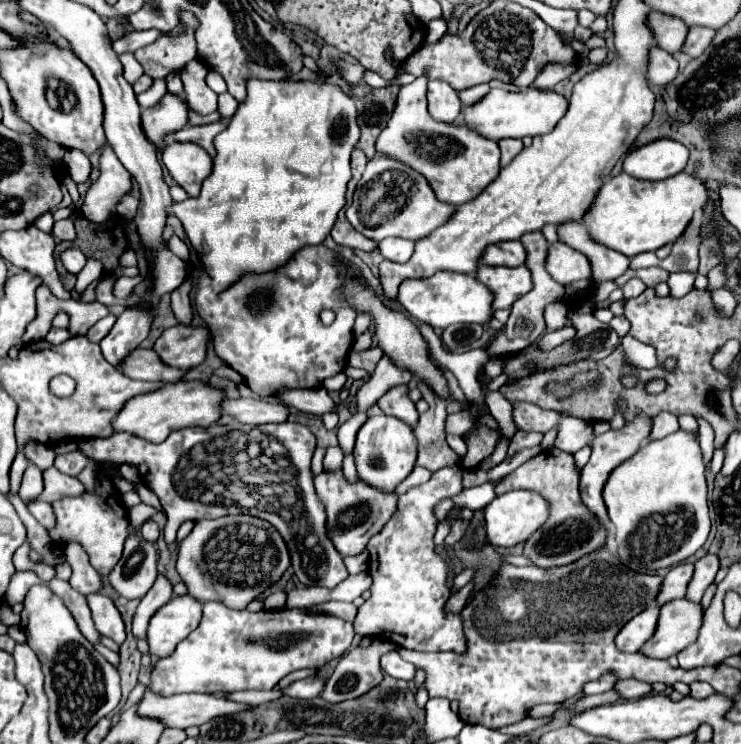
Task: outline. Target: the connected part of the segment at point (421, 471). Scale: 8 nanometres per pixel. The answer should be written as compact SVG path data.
M416 466L414 470L412 470L412 474L402 482L402 484L398 484L398 488L396 488L396 494L404 494L408 488L412 488L412 486L418 486L418 484L422 484L422 482L426 482L428 478L430 478L432 474L426 470L426 468L422 468L422 466Z

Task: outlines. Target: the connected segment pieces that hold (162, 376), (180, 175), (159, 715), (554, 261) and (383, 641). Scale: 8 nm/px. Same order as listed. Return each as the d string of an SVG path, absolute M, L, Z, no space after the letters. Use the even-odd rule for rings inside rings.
M136 348L122 364L120 370L124 376L130 376L134 380L150 380L150 382L178 382L184 378L188 370L182 368L170 368L168 364L162 364L160 356L154 350Z
M172 142L162 152L162 162L172 178L190 194L198 196L202 182L212 172L212 158L204 148L190 142Z
M146 688L144 698L138 704L136 714L142 718L152 718L162 722L166 728L188 728L188 726L200 726L216 716L222 714L234 714L234 712L242 712L248 710L250 706L246 704L238 704L238 702L230 702L224 700L222 696L214 696L214 694L174 694L174 696L158 696L156 692L150 692L150 688Z
M564 242L550 244L548 258L546 258L546 270L562 286L566 286L574 280L590 280L592 278L590 260L582 252L570 248Z
M374 638L366 648L352 648L338 662L332 678L326 682L322 698L330 704L358 698L382 682L380 656L396 650L388 638Z

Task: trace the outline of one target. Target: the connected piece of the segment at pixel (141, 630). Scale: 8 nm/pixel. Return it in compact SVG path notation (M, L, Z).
M158 576L154 586L148 590L148 594L140 600L140 604L136 608L136 614L134 614L134 620L132 620L132 634L134 634L136 640L146 638L146 628L148 628L150 618L170 598L172 598L172 584L164 576Z

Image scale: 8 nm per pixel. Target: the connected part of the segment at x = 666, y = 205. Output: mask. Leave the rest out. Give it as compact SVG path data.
M622 172L604 182L592 208L584 216L584 224L594 240L632 258L642 252L654 252L666 244L674 244L684 234L694 212L702 210L706 204L706 186L692 174L680 172L660 182L646 182L634 180L634 176L626 176Z

